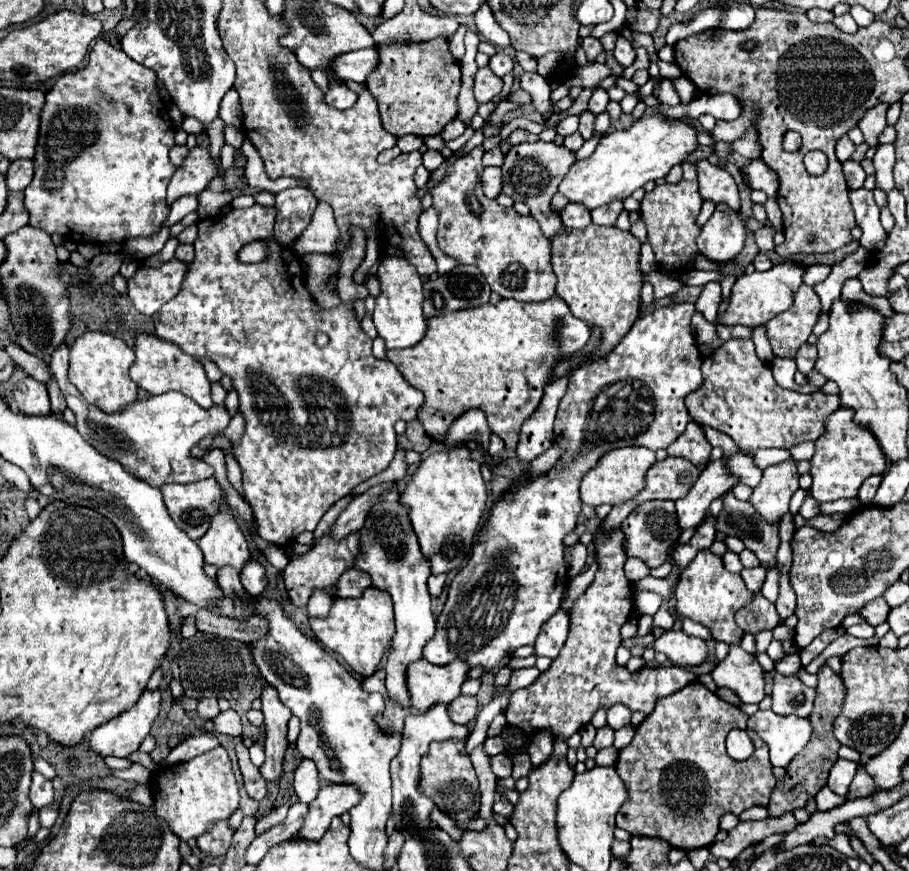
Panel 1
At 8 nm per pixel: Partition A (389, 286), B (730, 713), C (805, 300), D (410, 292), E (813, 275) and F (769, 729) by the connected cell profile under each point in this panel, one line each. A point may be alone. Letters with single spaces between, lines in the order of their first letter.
A D
B
C
E
F

